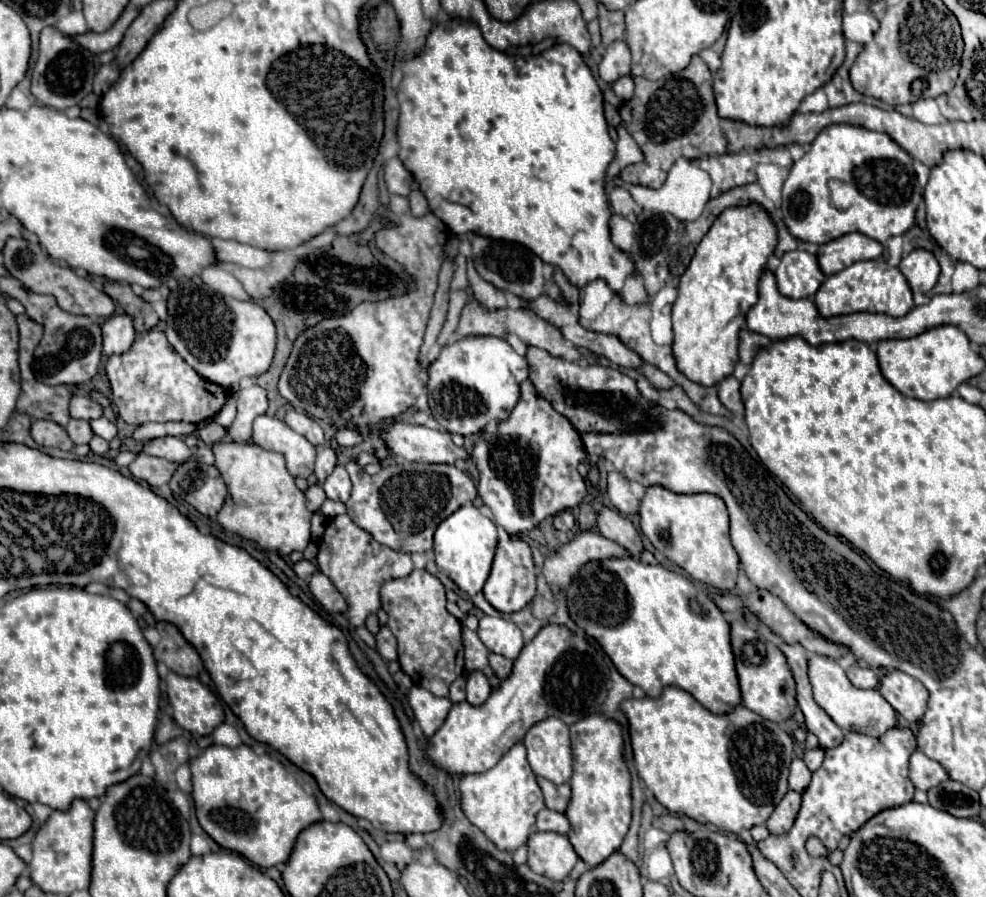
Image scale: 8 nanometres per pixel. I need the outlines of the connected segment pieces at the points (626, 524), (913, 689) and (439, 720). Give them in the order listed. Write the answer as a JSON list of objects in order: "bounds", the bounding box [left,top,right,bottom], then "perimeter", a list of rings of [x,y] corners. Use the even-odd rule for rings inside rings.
[{"bounds":[594,503,644,559],"perimeter":[[[600,503],[594,505],[594,511],[596,511],[596,527],[598,527],[598,531],[606,539],[612,539],[618,545],[622,545],[624,549],[628,549],[630,555],[634,559],[638,559],[644,547],[642,547],[642,537],[634,529],[632,521],[628,517],[622,517],[614,509],[608,509],[606,505],[600,505]]]},{"bounds":[878,669,928,723],"perimeter":[[[898,669],[888,671],[882,677],[878,691],[908,723],[922,721],[928,703],[928,689],[916,677]]]},{"bounds":[408,687,452,737],"perimeter":[[[412,687],[408,693],[408,703],[414,711],[414,717],[426,737],[432,737],[434,731],[444,723],[452,703],[446,697],[436,697],[424,687]]]}]

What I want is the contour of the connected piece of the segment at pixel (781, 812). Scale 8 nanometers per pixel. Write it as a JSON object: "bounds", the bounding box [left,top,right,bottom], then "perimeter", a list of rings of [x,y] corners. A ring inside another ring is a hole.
{"bounds":[766,791,802,835],"perimeter":[[[788,791],[784,795],[784,799],[776,805],[774,813],[766,821],[766,827],[772,835],[784,835],[790,831],[796,815],[800,811],[800,801],[802,801],[802,797],[796,791]]]}

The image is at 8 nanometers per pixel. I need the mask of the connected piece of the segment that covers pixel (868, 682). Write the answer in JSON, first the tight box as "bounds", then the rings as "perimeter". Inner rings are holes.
{"bounds":[846,663,878,689],"perimeter":[[[854,663],[852,667],[846,669],[848,671],[848,677],[850,681],[860,687],[860,689],[874,689],[878,685],[878,675],[870,669],[870,667],[864,667],[860,663]]]}

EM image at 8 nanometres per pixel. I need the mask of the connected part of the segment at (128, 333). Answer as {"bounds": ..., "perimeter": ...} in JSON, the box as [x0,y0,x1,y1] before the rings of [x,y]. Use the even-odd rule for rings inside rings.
{"bounds":[102,315,134,355],"perimeter":[[[112,315],[102,325],[102,349],[106,355],[124,353],[134,341],[134,327],[128,315]]]}

